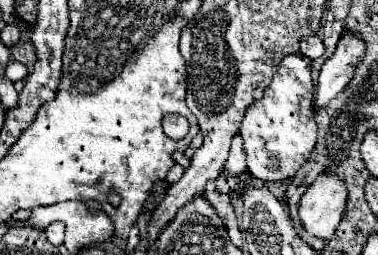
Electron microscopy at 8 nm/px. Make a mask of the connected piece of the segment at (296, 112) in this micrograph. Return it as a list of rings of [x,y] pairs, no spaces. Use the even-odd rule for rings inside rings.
[[[288,55],[278,65],[278,71],[264,91],[264,97],[250,105],[240,127],[244,139],[244,151],[248,157],[248,171],[252,177],[262,181],[284,181],[292,179],[296,171],[306,163],[310,151],[316,145],[318,125],[314,119],[312,105],[312,61],[306,55]]]

